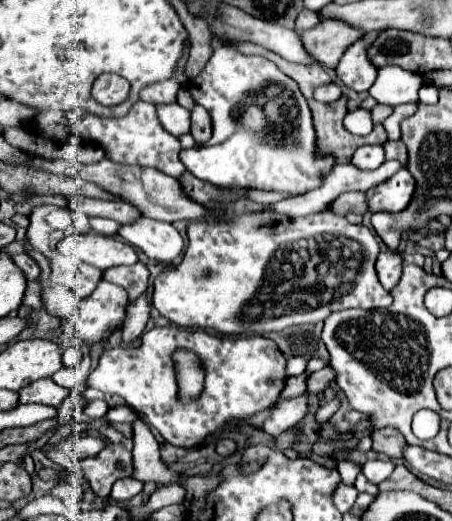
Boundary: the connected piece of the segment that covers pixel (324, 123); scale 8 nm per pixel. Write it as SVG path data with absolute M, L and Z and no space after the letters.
M341 96L339 100L329 102L329 104L309 100L309 108L313 112L313 124L319 136L319 144L321 148L327 148L323 152L333 152L339 164L349 162L355 148L363 144L385 144L387 142L387 130L383 124L375 124L373 132L365 138L355 136L345 130L343 118L347 114L347 96Z

